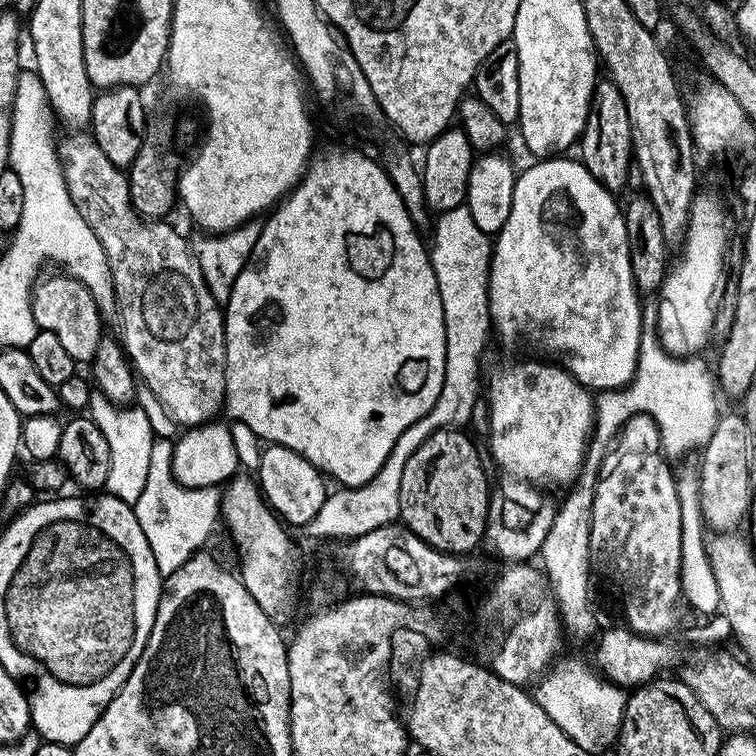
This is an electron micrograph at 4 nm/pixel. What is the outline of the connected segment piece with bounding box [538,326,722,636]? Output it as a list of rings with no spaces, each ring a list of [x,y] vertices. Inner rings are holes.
[[[644,326],[640,329],[640,353],[636,363],[636,372],[632,380],[623,388],[610,392],[600,392],[595,397],[596,423],[594,431],[588,441],[588,450],[584,453],[584,467],[580,469],[579,479],[571,485],[568,497],[561,508],[555,509],[550,534],[546,534],[546,542],[542,542],[538,553],[539,559],[544,559],[543,571],[546,573],[547,583],[552,583],[551,599],[555,601],[559,609],[563,627],[570,633],[577,632],[584,636],[596,624],[596,616],[592,613],[592,602],[588,598],[588,576],[590,577],[590,565],[588,563],[588,547],[590,546],[590,526],[592,525],[592,495],[596,489],[596,477],[600,474],[600,464],[604,461],[604,455],[612,447],[623,423],[631,416],[641,414],[654,418],[654,422],[660,431],[660,447],[665,456],[675,458],[684,456],[687,452],[703,449],[704,443],[714,434],[716,421],[720,419],[721,409],[716,409],[716,396],[718,397],[718,384],[713,373],[700,358],[685,358],[672,356],[660,344],[660,338],[656,334],[655,327]]]

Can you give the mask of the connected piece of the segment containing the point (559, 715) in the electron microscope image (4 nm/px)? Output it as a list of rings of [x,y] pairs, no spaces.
[[[557,659],[539,677],[534,699],[574,743],[582,746],[582,750],[590,754],[604,752],[611,744],[613,747],[617,743],[624,717],[625,689],[599,671],[591,672],[580,660],[562,659]]]

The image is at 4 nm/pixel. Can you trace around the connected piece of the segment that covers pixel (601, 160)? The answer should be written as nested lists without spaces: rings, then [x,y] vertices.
[[[610,78],[601,79],[596,85],[588,111],[588,121],[578,141],[579,148],[578,159],[584,169],[608,192],[620,194],[628,184],[628,175],[631,172],[633,175],[634,172],[632,131],[630,114],[626,114],[626,102],[618,86]]]

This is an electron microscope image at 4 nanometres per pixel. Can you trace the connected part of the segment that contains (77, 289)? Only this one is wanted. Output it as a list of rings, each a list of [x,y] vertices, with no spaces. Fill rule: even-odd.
[[[67,274],[59,275],[52,276],[49,280],[41,279],[35,285],[32,294],[34,322],[39,331],[55,334],[62,341],[62,347],[70,353],[70,358],[77,362],[91,362],[102,339],[100,311],[90,290],[82,286],[82,282]]]

